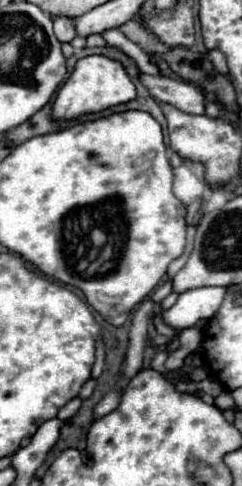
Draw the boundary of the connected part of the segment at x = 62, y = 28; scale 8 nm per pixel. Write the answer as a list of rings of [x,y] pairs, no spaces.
[[[54,16],[54,32],[60,42],[70,42],[76,32],[74,32],[74,18],[70,16]]]

